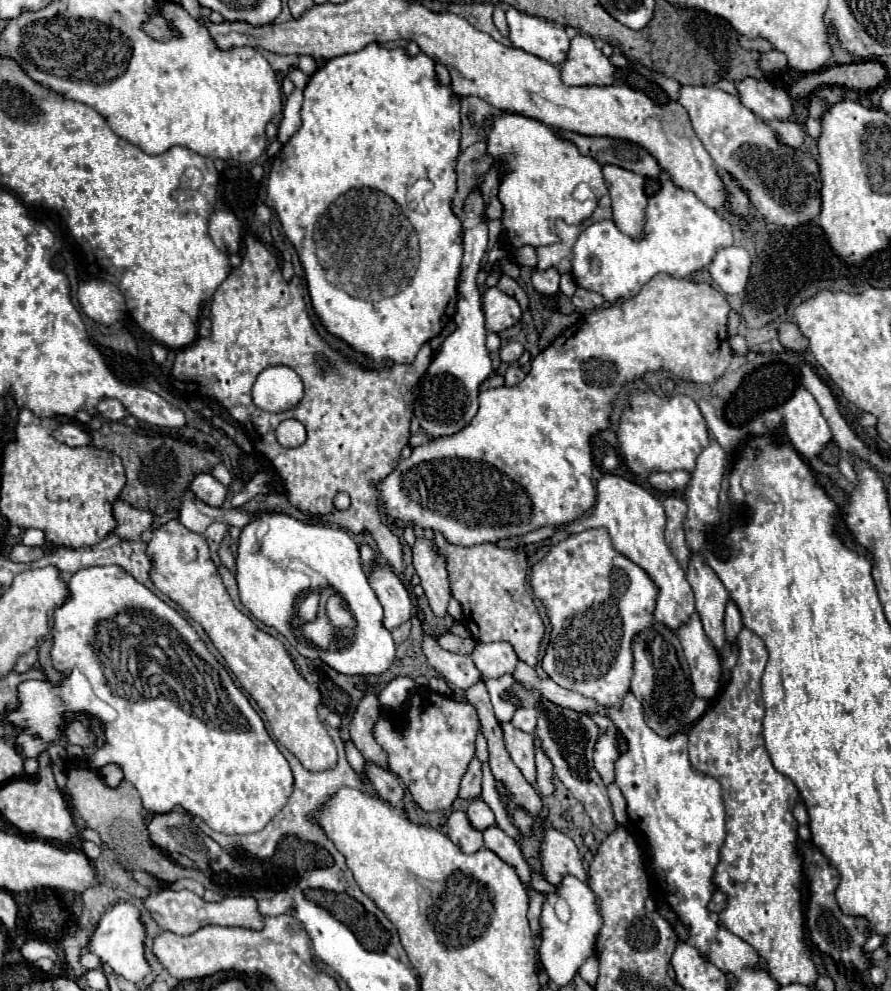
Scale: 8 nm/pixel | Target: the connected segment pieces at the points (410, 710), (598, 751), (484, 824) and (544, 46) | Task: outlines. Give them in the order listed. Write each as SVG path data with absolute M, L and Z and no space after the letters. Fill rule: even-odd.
M417 689L407 703L403 729L397 729L395 721L383 713L377 719L375 739L389 755L389 769L403 779L415 803L423 811L447 811L459 795L461 777L475 753L477 731L479 719L473 705L457 703L429 689ZM431 699L435 703L429 703Z
M591 715L591 717L597 719L597 723L601 723L601 729L603 729L603 735L601 735L601 739L597 741L597 747L595 747L595 769L601 775L603 783L609 785L615 779L613 769L615 769L615 761L619 759L617 741L615 741L617 729L615 729L613 723L609 723L609 719L605 719L601 715Z
M473 801L467 809L467 817L469 817L471 827L477 831L485 831L487 827L495 825L495 815L485 801Z
M513 7L505 11L509 41L551 65L561 65L569 51L569 35L561 25L551 25L545 19L521 13Z

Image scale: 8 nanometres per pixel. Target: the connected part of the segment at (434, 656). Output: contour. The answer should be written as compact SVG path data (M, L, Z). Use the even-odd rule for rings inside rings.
M423 633L421 649L429 665L437 671L439 677L443 677L447 683L451 683L455 689L467 691L475 683L483 681L481 671L475 667L471 655L461 653L449 653L437 645L437 641Z

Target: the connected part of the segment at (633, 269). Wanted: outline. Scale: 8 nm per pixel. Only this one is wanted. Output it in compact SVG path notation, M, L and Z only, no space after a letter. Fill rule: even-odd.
M663 177L661 191L649 199L647 211L645 211L645 227L647 227L647 237L641 241L635 241L627 235L623 235L613 221L599 221L591 223L577 239L575 249L573 249L573 279L579 287L585 287L589 291L595 291L605 297L605 301L619 301L619 299L631 299L641 291L641 287L653 279L657 273L665 273L677 279L683 279L703 267L707 267L713 261L713 255L721 247L733 245L731 237L731 225L719 217L711 207L701 203L691 191L683 191L675 187L667 177Z

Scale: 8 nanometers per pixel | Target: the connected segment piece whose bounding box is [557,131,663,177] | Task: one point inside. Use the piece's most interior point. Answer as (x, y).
(605, 151)

